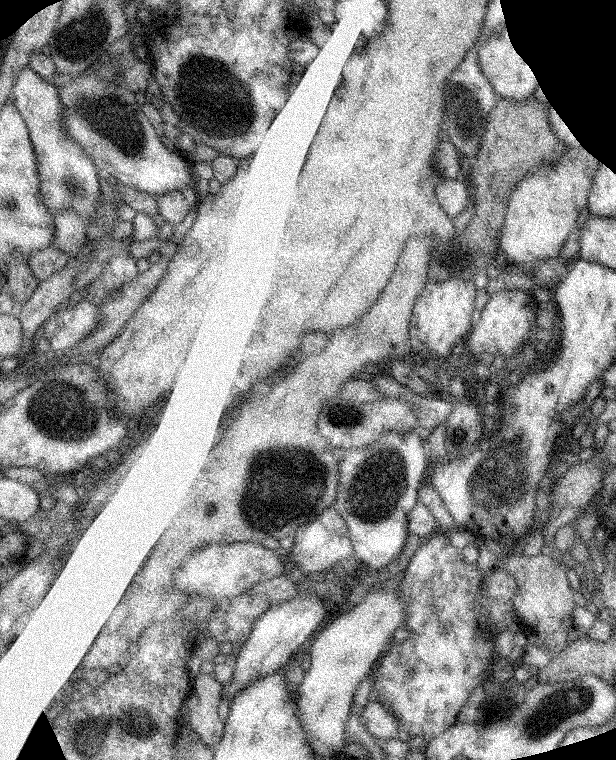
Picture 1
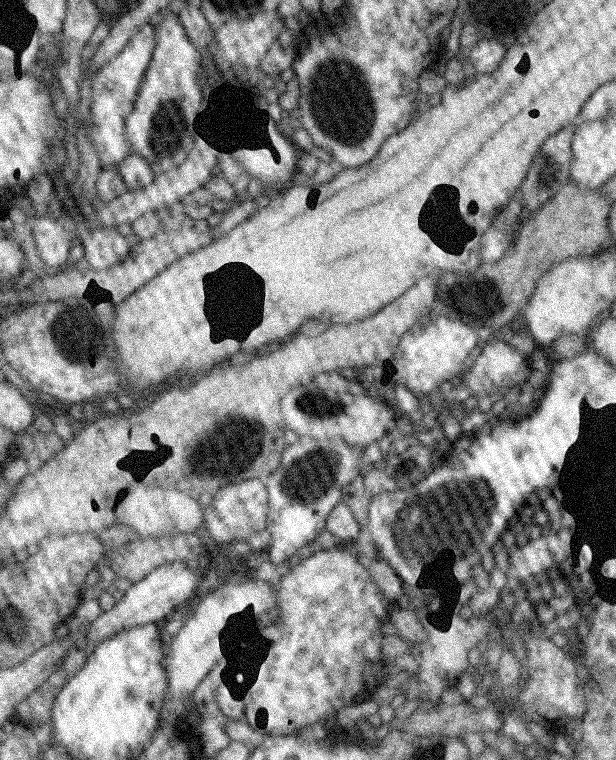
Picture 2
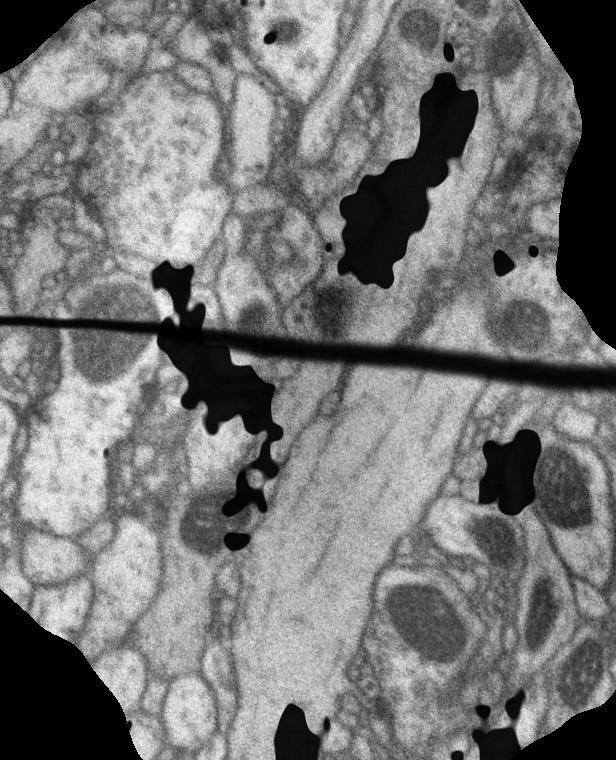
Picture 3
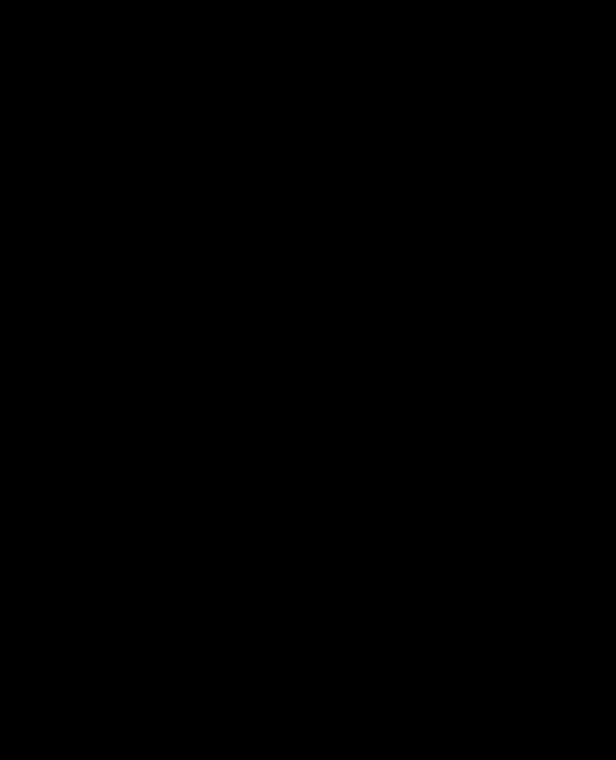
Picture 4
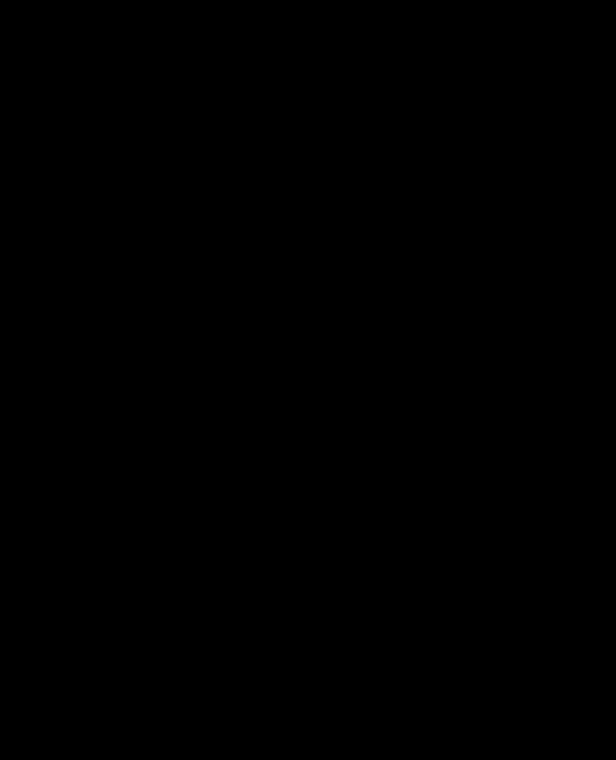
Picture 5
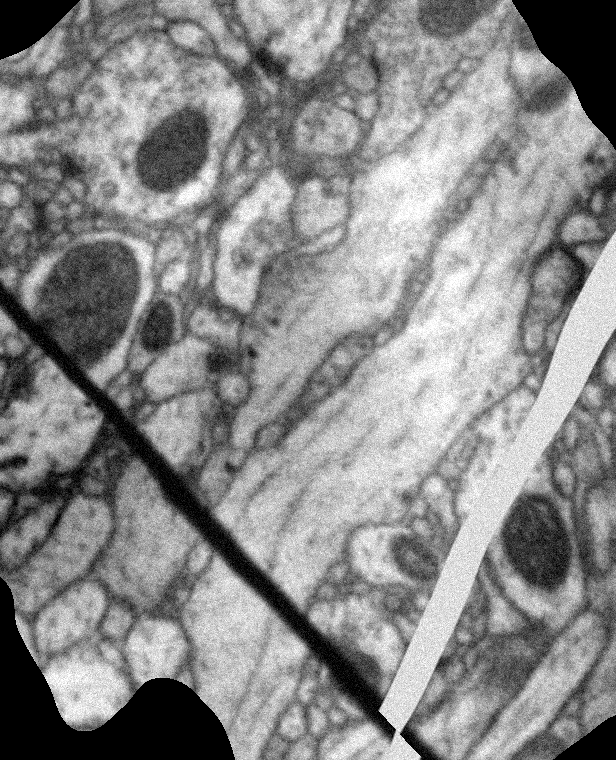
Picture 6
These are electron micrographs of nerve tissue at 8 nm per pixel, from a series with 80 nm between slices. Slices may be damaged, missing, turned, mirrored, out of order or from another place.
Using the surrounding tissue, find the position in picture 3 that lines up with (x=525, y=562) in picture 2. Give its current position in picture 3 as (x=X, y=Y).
(x=28, y=332)

